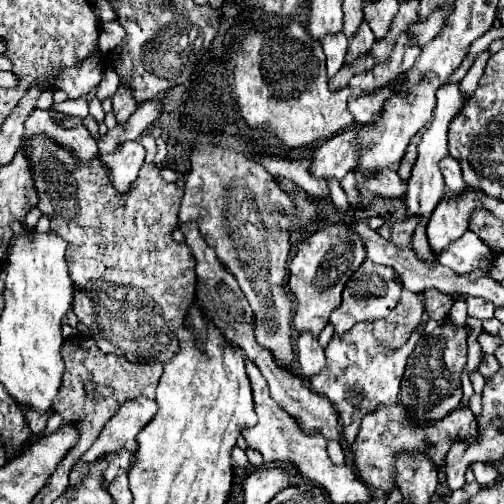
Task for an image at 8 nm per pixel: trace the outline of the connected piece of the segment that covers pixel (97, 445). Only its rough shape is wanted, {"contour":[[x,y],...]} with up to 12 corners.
{"contour":[[146,396],[126,400],[106,422],[82,462],[122,448],[136,436],[158,404]]}

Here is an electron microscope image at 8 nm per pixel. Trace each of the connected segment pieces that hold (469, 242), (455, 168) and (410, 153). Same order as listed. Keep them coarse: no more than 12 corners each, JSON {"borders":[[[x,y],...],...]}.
{"borders":[[[470,230],[438,254],[458,274],[492,268],[492,252]],[[452,156],[440,160],[446,188],[462,194],[460,164]],[[416,144],[408,146],[398,174],[408,182],[414,162],[416,162]]]}

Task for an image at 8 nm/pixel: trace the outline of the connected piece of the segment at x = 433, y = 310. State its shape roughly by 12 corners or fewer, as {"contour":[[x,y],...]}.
{"contour":[[424,290],[426,314],[440,322],[454,298]]}

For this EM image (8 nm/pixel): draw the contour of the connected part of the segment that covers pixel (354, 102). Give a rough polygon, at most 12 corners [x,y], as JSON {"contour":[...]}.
{"contour":[[392,86],[350,98],[348,110],[356,124],[370,124]]}

